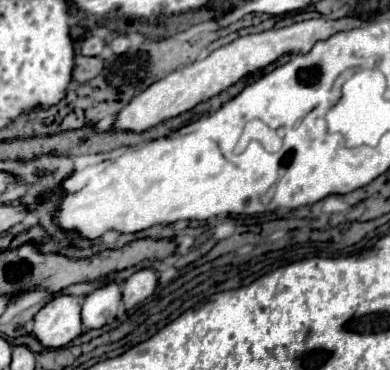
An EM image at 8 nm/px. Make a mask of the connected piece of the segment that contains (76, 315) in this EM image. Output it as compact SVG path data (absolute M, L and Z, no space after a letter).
M58 295L46 303L34 317L32 335L48 349L68 345L82 333L80 299Z

